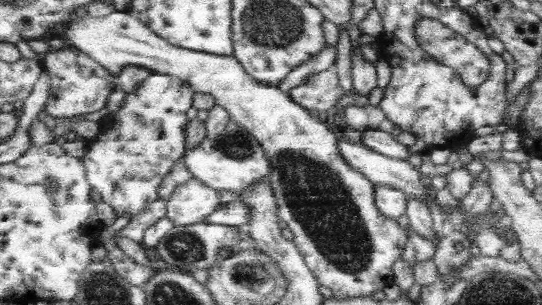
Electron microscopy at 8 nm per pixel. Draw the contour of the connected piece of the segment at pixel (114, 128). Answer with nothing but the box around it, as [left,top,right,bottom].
[82,73,194,217]

